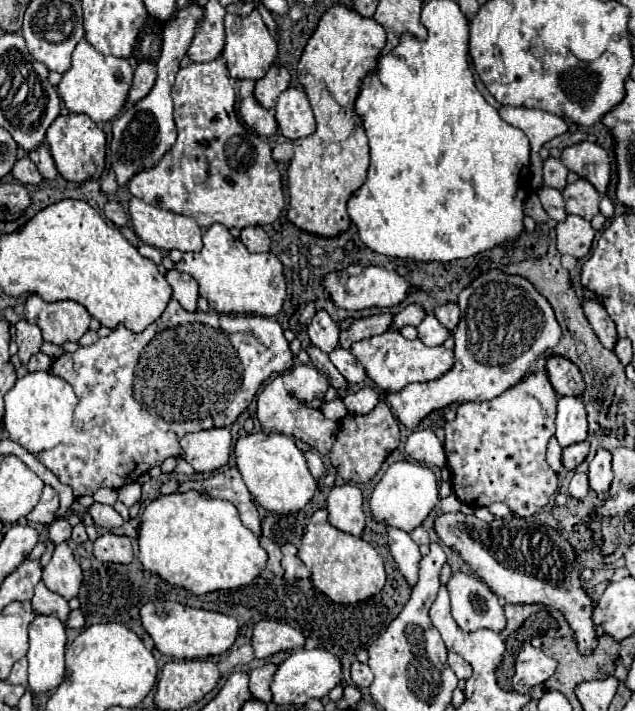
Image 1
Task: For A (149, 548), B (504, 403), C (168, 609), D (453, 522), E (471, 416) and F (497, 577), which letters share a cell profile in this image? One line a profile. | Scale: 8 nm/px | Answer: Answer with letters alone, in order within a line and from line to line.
A
B E
C
D F

